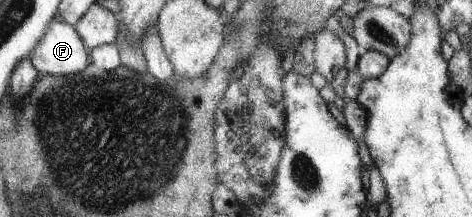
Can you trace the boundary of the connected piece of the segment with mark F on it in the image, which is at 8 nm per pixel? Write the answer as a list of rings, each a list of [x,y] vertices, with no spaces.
[[[59,18],[53,19],[46,29],[46,35],[30,60],[41,76],[76,74],[91,63],[89,49],[75,26]]]

